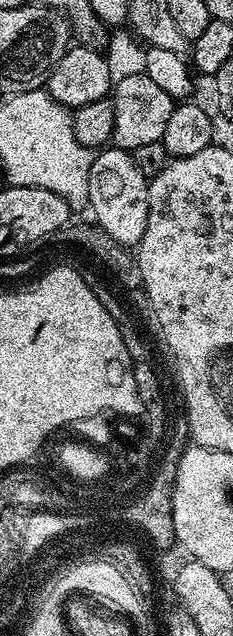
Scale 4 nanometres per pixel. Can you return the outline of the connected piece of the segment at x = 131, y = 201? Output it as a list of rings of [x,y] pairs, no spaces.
[[[104,147],[89,166],[89,212],[95,215],[97,228],[127,250],[138,246],[145,234],[145,222],[149,222],[148,183],[148,177],[137,170],[137,162],[124,148]]]

